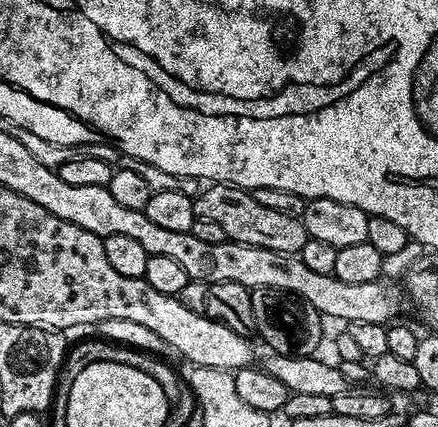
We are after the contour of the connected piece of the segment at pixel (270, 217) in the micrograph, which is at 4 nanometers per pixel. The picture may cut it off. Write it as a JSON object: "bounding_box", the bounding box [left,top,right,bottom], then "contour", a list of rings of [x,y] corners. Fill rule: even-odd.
{"bounding_box":[194,183,309,255],"contour":[[[217,183],[208,188],[208,191],[194,196],[195,214],[200,219],[208,219],[221,225],[232,243],[257,245],[261,249],[273,249],[277,253],[298,255],[309,238],[300,216],[277,213],[266,205],[260,205],[253,201],[250,190],[232,187],[230,183]]]}

